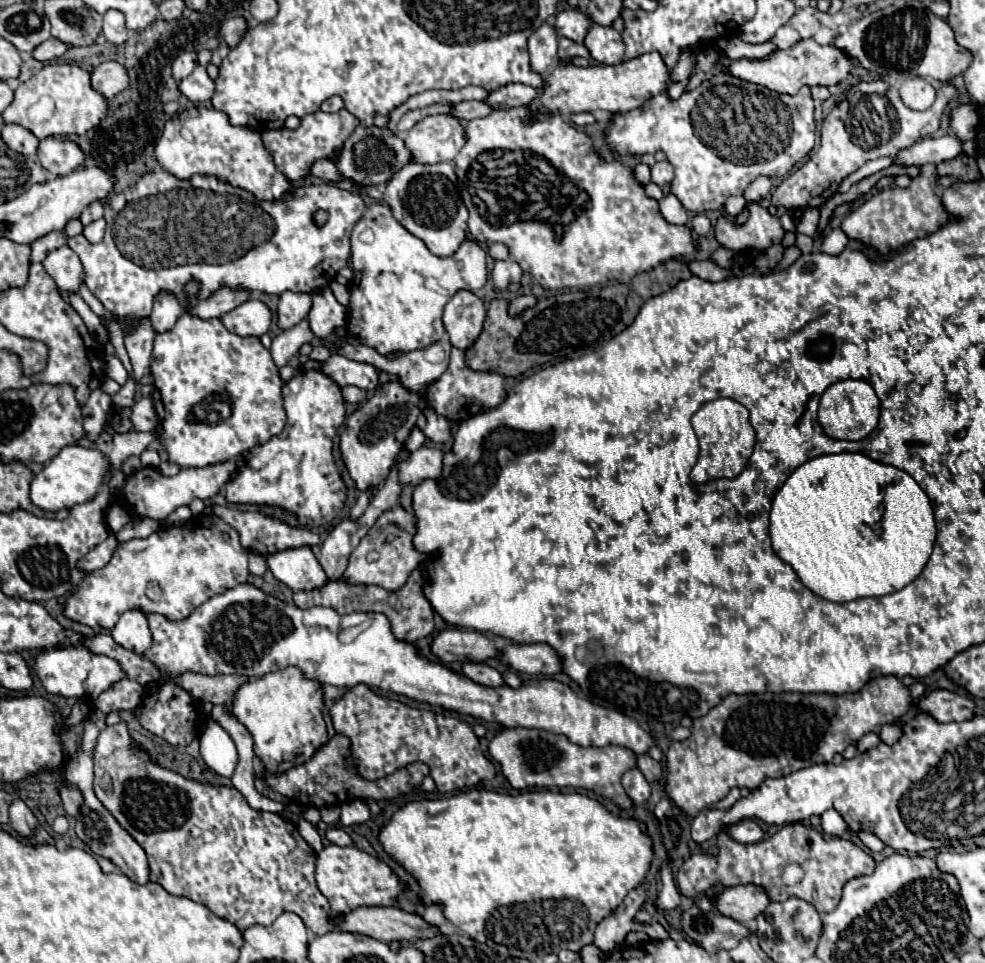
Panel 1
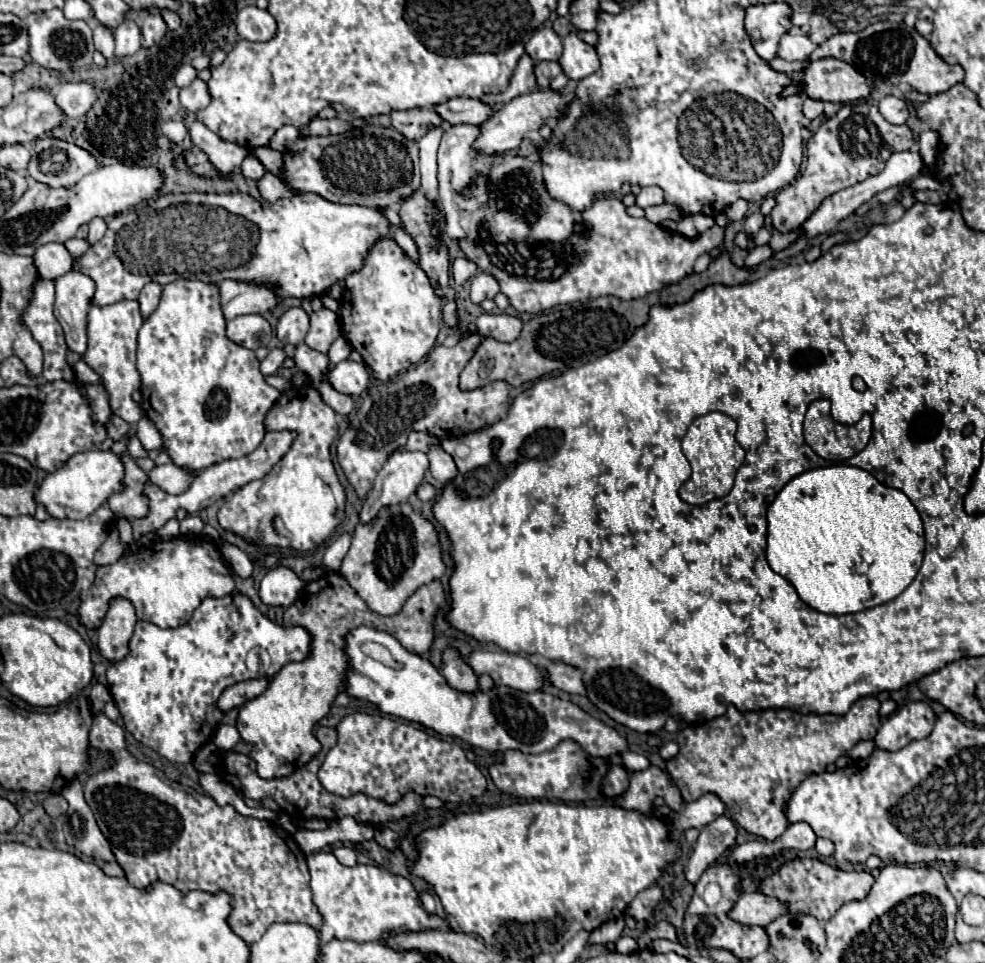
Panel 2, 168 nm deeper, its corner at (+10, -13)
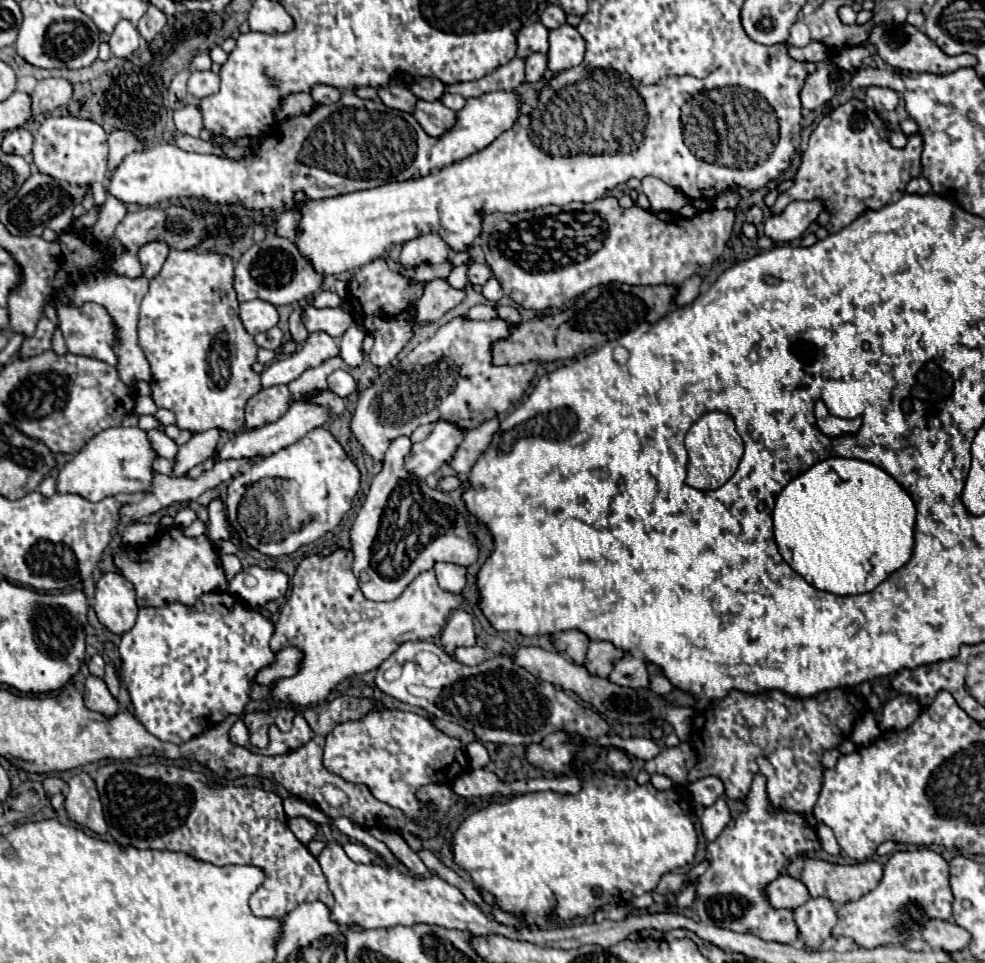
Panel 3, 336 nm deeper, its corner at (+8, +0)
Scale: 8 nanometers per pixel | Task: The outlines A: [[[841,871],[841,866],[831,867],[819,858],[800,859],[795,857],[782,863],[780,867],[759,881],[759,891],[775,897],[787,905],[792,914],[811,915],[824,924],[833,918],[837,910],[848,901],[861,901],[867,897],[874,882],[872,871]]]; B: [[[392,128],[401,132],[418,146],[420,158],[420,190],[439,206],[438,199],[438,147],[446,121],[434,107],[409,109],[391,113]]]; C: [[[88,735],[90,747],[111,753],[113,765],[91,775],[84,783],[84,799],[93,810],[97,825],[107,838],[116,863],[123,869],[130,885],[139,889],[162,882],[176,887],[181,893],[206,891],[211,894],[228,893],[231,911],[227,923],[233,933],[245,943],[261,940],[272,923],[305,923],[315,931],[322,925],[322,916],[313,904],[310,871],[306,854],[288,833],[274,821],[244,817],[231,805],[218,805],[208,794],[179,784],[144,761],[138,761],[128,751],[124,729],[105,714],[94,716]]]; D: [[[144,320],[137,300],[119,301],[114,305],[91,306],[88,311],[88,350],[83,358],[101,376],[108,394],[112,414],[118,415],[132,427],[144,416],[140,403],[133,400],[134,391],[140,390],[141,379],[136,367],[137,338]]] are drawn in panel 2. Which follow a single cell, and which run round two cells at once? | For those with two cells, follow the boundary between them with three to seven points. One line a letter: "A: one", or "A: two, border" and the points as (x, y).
A: one
B: two, border (444, 127), (439, 125), (431, 128), (416, 142)
C: one
D: one

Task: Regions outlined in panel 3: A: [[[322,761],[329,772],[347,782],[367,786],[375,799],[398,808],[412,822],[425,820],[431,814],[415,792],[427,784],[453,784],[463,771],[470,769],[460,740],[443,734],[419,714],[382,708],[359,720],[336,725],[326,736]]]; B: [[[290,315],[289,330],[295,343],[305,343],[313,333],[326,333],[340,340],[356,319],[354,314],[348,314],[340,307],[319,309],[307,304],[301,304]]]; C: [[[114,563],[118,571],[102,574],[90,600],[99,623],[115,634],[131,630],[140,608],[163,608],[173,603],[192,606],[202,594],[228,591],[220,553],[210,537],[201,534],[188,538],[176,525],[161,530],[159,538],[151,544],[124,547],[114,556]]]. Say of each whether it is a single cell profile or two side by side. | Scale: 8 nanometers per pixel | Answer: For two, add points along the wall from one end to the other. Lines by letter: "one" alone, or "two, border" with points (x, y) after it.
A: one
B: two, border (305, 304), (301, 312), (301, 320), (304, 327), (310, 333)
C: two, border (119, 570), (134, 588), (135, 600), (140, 607)

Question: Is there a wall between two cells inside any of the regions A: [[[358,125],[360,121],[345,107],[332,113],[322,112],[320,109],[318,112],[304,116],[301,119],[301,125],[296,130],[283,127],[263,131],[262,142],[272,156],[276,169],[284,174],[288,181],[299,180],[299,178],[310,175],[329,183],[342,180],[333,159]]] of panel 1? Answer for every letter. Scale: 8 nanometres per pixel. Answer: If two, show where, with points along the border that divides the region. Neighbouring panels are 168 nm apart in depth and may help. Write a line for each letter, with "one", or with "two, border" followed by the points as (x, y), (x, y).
A: two, border (332, 160), (326, 157), (317, 159), (308, 168), (309, 174)

